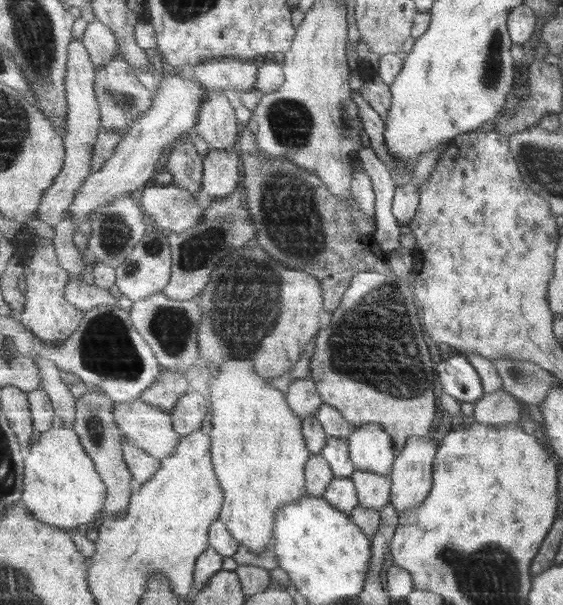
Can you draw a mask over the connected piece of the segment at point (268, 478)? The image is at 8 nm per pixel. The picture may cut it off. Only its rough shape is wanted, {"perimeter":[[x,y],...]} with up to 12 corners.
{"perimeter":[[252,360],[210,379],[222,523],[273,545],[307,494],[303,419]]}

